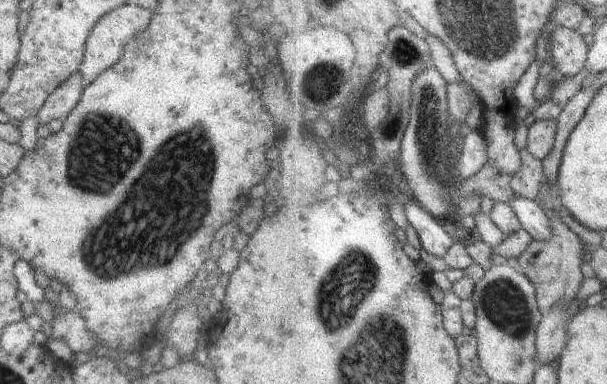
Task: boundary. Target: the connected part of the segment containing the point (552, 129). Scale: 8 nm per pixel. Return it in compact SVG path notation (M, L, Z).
M560 119L537 120L530 127L528 149L538 159L545 160L552 155L556 147L558 133L560 131Z

